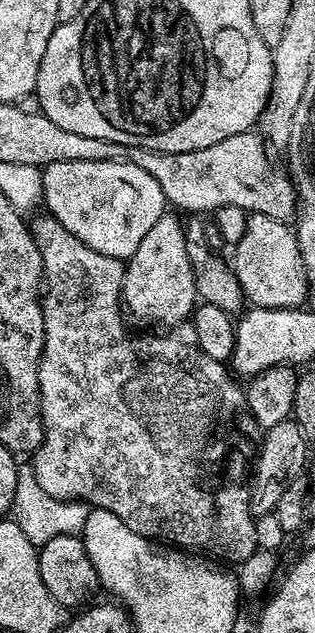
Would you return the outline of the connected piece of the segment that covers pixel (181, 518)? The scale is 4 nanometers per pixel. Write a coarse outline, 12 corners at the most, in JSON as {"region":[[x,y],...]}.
{"region":[[55,216],[36,482],[218,562],[259,551],[256,425],[193,323],[126,333]]}

